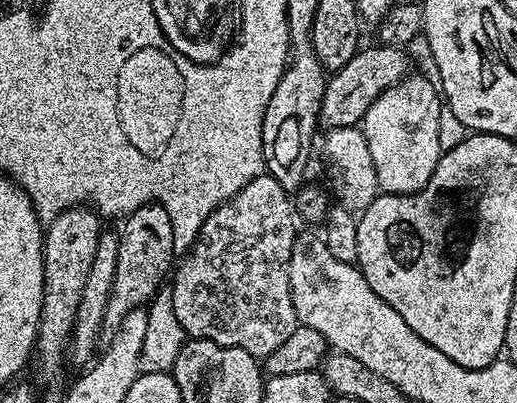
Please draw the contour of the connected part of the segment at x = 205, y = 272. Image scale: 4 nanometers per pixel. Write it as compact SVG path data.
M268 174L253 178L253 182L211 211L195 245L178 261L169 284L177 322L181 322L190 339L240 348L256 358L265 358L284 344L299 324L289 290L289 258L297 235L295 224L297 213L292 197L277 178Z

